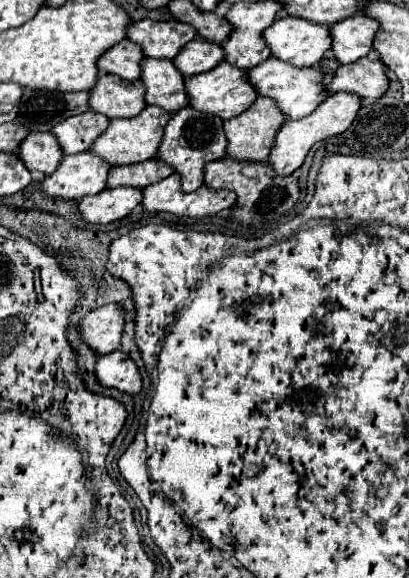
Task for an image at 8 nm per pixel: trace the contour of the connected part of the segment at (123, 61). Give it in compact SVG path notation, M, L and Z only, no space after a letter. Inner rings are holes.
M123 39L99 57L97 69L99 73L113 73L121 79L135 81L139 79L139 73L141 73L137 67L139 59L143 59L143 51L129 39Z

